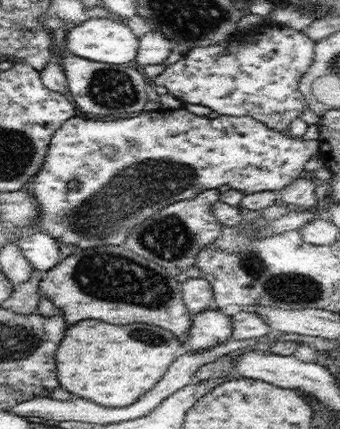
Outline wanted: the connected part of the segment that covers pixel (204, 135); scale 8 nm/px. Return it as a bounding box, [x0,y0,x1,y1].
[30,107,320,249]

